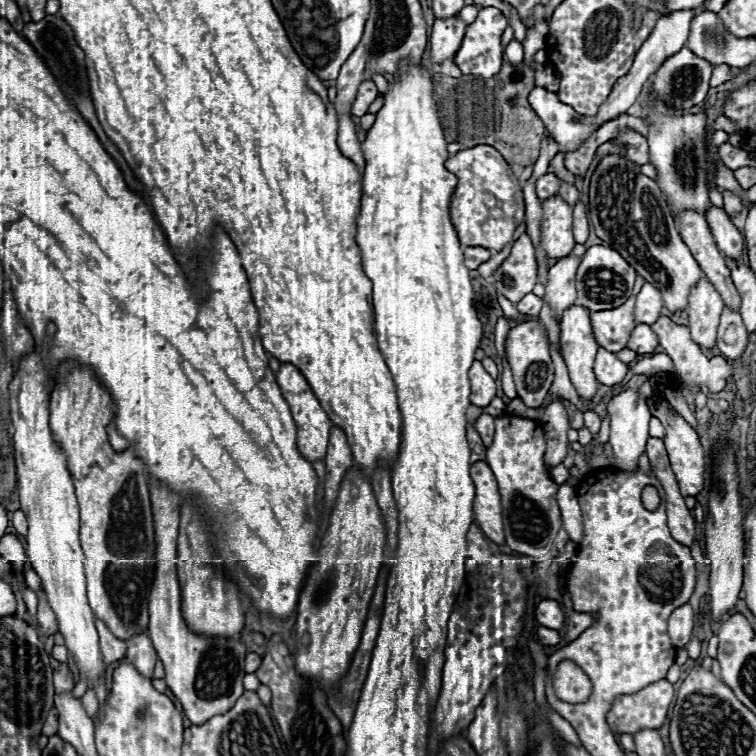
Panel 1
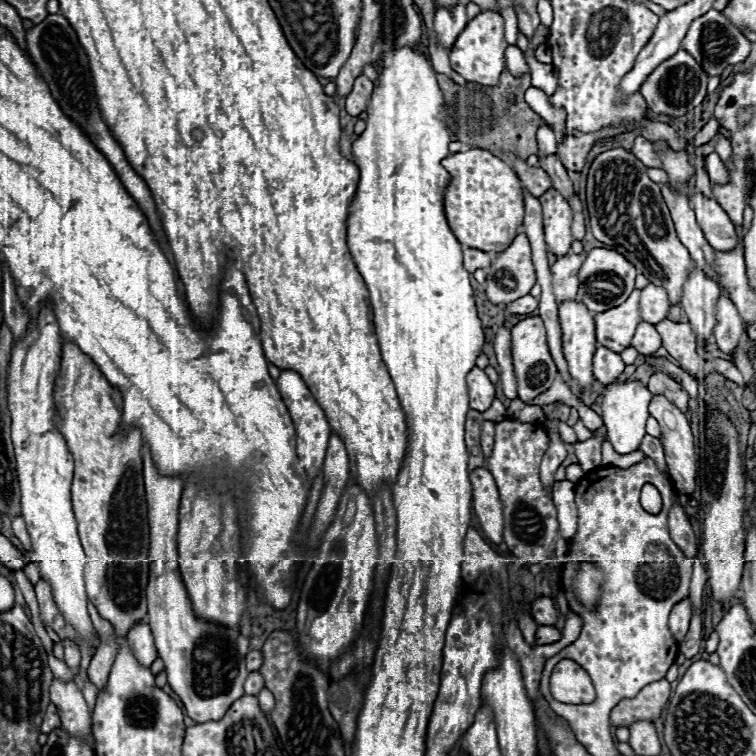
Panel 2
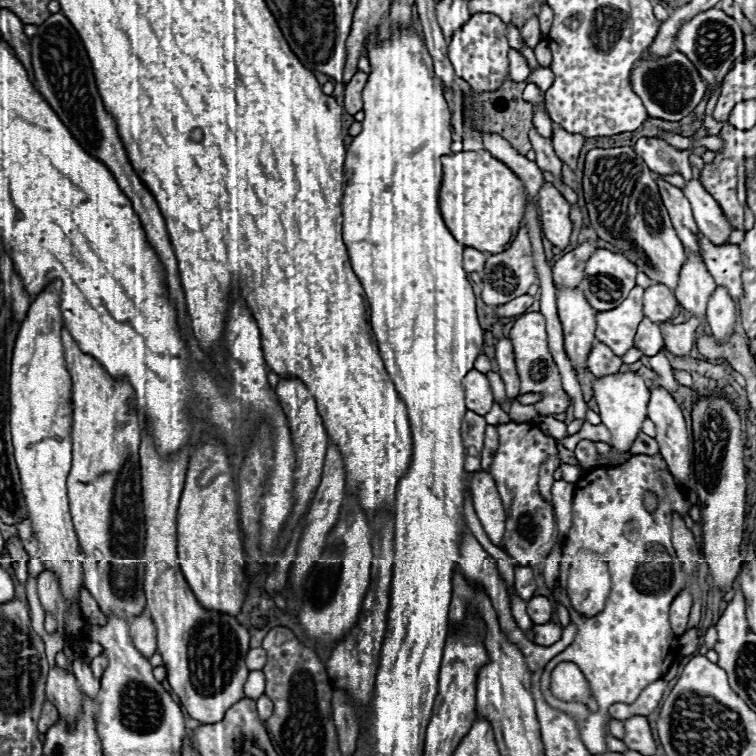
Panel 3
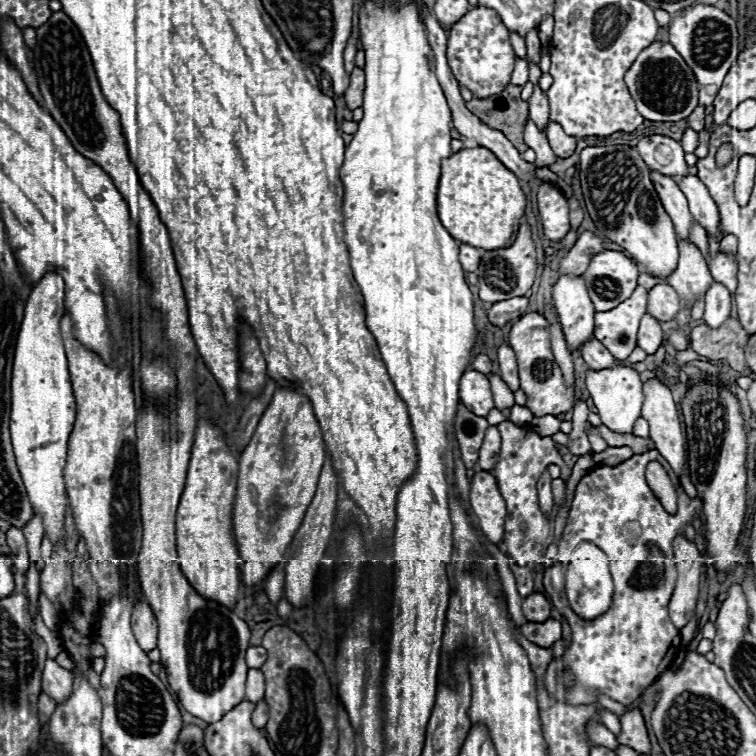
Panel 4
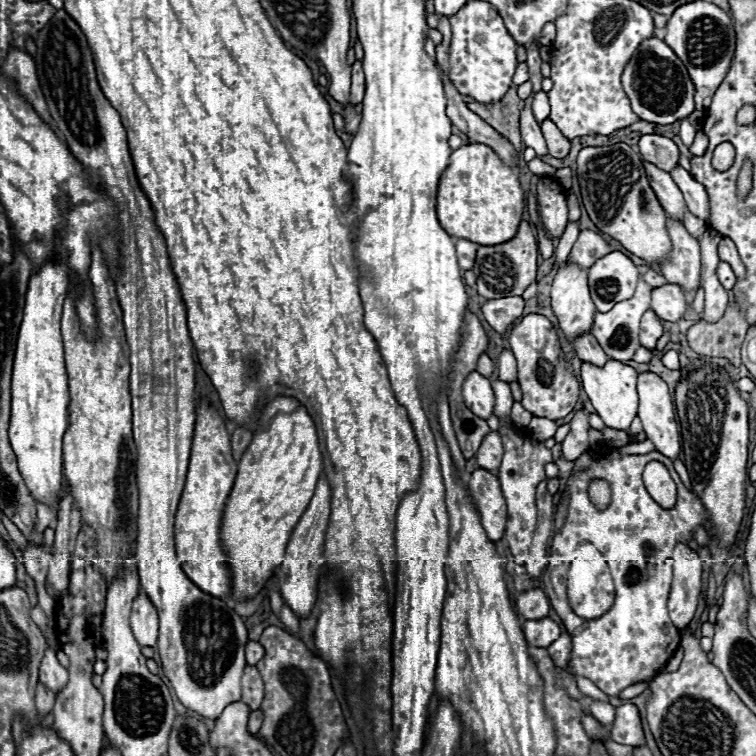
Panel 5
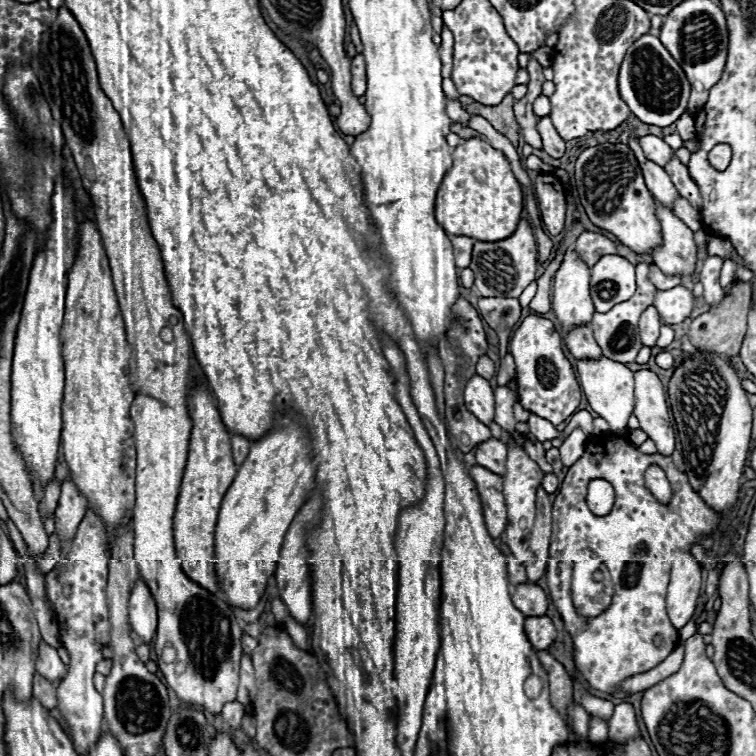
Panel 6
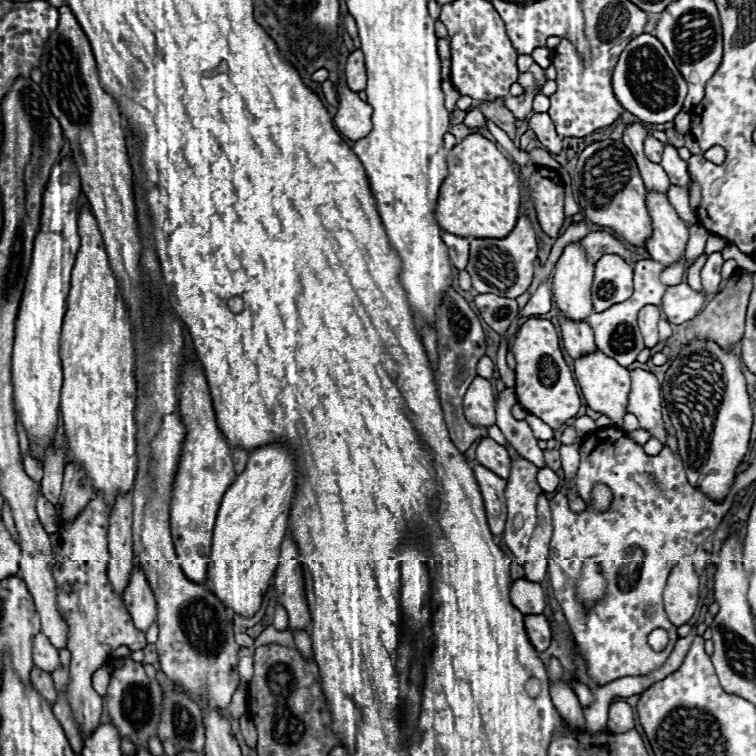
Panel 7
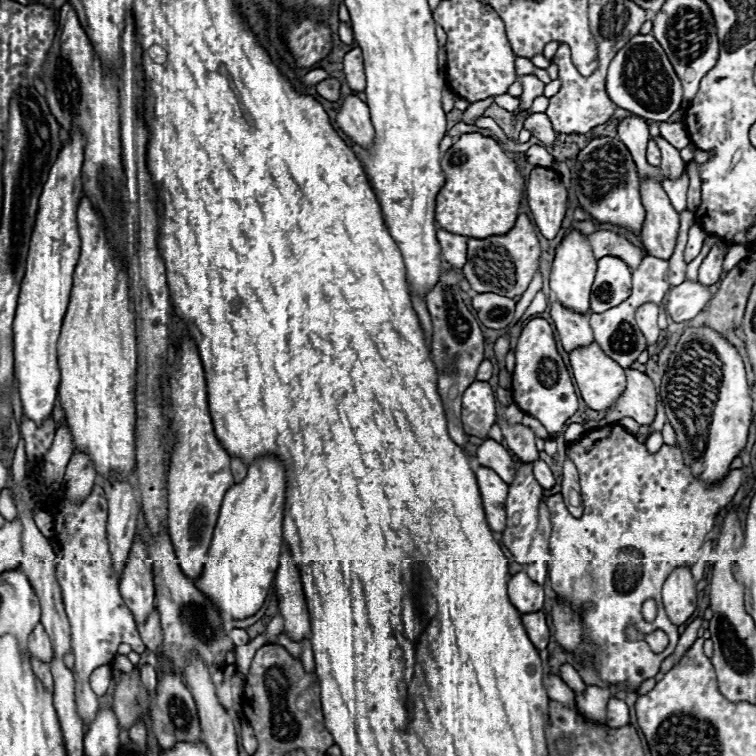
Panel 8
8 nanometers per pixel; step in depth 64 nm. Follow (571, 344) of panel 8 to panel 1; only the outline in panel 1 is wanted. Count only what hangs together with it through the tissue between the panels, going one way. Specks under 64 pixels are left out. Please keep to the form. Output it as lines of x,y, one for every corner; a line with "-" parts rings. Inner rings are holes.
598,348
596,364
594,364
594,374
596,374
600,384
604,384
604,386
622,384
626,372
628,372
628,366
624,362
620,362
614,352

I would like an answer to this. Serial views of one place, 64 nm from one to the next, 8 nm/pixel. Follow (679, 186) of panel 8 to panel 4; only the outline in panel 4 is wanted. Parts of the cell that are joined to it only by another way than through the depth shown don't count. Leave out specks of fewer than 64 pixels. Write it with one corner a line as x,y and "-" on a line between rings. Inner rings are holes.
692,222
692,228
690,228
690,240
702,250
704,256
708,256
707,232
700,224
696,224
696,222

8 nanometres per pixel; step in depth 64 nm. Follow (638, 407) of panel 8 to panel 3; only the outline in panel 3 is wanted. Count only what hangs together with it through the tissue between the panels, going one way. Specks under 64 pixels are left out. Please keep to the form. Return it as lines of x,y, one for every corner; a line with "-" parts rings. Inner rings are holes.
652,388
652,390
650,390
650,400
648,400
648,406
646,406
646,416
648,416
648,418
654,422
654,426
656,426
656,436
654,436
654,438
656,438
658,446
660,446
660,454
662,454
662,458
666,460
666,464
668,464
672,476
676,478
676,482
678,482
682,488
688,490
693,474
693,444
684,416
682,416
682,410
678,408
678,404
674,402
674,398
672,398
664,388

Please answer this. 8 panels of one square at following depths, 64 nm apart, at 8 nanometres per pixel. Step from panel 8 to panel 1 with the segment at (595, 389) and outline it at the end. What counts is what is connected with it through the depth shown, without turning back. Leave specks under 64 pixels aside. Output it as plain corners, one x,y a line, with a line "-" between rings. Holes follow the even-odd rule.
626,388
618,394
614,394
608,402
606,402
606,414
610,416
610,444
616,456
616,470
622,472
630,472
638,468
638,456
644,452
646,448
646,440
648,440
648,422
650,422
650,410
648,410
648,398
644,398
638,390
634,388

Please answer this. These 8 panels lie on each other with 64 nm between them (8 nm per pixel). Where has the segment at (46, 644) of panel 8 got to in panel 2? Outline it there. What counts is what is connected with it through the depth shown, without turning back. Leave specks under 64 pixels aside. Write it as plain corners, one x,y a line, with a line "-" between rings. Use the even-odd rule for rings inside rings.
54,678
52,686
50,686
50,700
52,700
52,704
56,704
58,714
62,718
62,728
70,736
80,738
80,736
88,734
90,710
74,680
62,682
62,680

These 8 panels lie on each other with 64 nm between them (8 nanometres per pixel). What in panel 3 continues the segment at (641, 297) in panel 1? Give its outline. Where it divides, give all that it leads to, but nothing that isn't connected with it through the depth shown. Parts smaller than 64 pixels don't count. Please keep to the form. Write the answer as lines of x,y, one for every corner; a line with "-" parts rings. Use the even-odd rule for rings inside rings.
654,284
644,292
644,316
652,322
668,322
674,316
678,302
672,290
664,284

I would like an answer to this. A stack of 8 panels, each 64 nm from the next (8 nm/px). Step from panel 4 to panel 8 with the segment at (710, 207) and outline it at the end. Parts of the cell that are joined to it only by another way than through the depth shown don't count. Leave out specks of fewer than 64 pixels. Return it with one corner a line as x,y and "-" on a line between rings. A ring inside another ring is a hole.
656,136
654,140
656,140
656,144
658,144
660,152
662,152
660,174
662,174
664,178
678,178
678,176
682,174
682,170
684,170
684,164
686,164
686,162
680,158
680,152
678,152
672,144
668,144
662,136

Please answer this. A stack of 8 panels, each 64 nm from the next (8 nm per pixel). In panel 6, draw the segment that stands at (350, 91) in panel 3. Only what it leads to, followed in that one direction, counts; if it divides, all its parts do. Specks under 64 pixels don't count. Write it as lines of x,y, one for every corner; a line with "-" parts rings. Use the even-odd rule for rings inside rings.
356,54
350,64
352,72
352,92
356,96
362,96
366,92
366,68
364,68
364,56

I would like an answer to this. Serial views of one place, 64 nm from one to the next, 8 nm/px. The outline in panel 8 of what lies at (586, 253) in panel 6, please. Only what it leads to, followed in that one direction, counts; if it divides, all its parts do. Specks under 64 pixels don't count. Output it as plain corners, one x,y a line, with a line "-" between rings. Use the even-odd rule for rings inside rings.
610,230
590,234
590,246
592,246
592,252
596,258
616,256
616,258
624,260
630,270
636,270
640,266
640,260
644,256
648,256
644,246
636,246
626,236
610,232

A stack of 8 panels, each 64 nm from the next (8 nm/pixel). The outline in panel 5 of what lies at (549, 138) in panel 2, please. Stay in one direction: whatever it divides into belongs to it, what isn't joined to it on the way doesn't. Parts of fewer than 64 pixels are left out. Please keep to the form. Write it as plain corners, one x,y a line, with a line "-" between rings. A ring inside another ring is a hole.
538,92
538,94
534,96
532,112
534,112
534,116
536,116
538,122
544,122
544,120
548,118
548,114
550,114
550,104
548,104
548,96
546,96
546,92

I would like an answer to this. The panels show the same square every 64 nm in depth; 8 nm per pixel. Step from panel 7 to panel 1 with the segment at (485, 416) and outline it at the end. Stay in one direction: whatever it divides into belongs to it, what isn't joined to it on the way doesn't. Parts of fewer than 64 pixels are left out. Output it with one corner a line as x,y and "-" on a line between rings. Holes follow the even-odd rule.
474,362
470,368
470,384
472,384
470,402
478,408
486,408
496,396
496,384
494,378
490,378
490,374
482,368
480,362

